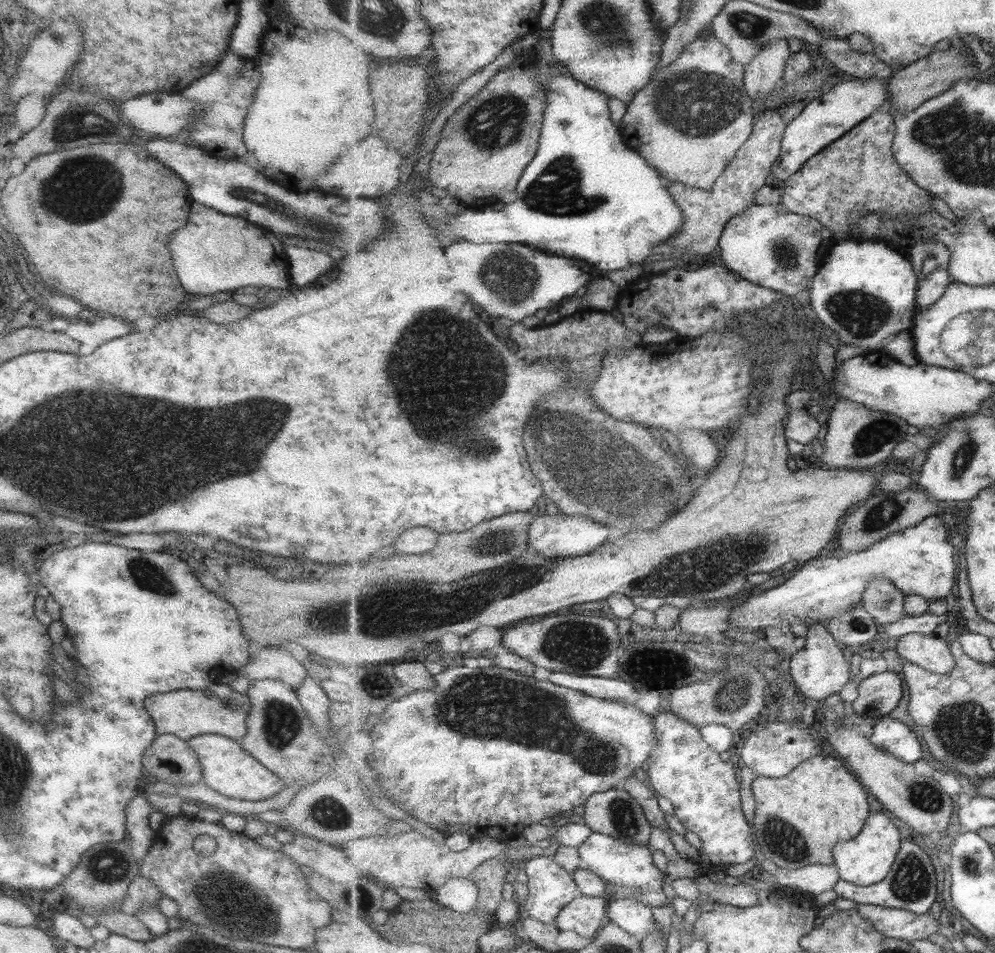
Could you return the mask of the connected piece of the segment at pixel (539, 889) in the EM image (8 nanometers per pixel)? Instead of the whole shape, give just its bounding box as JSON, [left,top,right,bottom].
[522,856,580,923]

